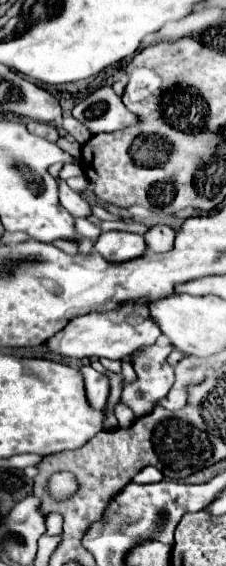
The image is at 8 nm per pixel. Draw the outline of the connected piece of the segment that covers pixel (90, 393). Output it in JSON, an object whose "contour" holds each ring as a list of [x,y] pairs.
{"contour":[[[90,365],[82,367],[80,369],[82,375],[84,375],[84,389],[86,389],[86,399],[88,399],[88,405],[92,409],[102,409],[108,401],[108,377],[98,373],[96,369],[92,369]]]}

